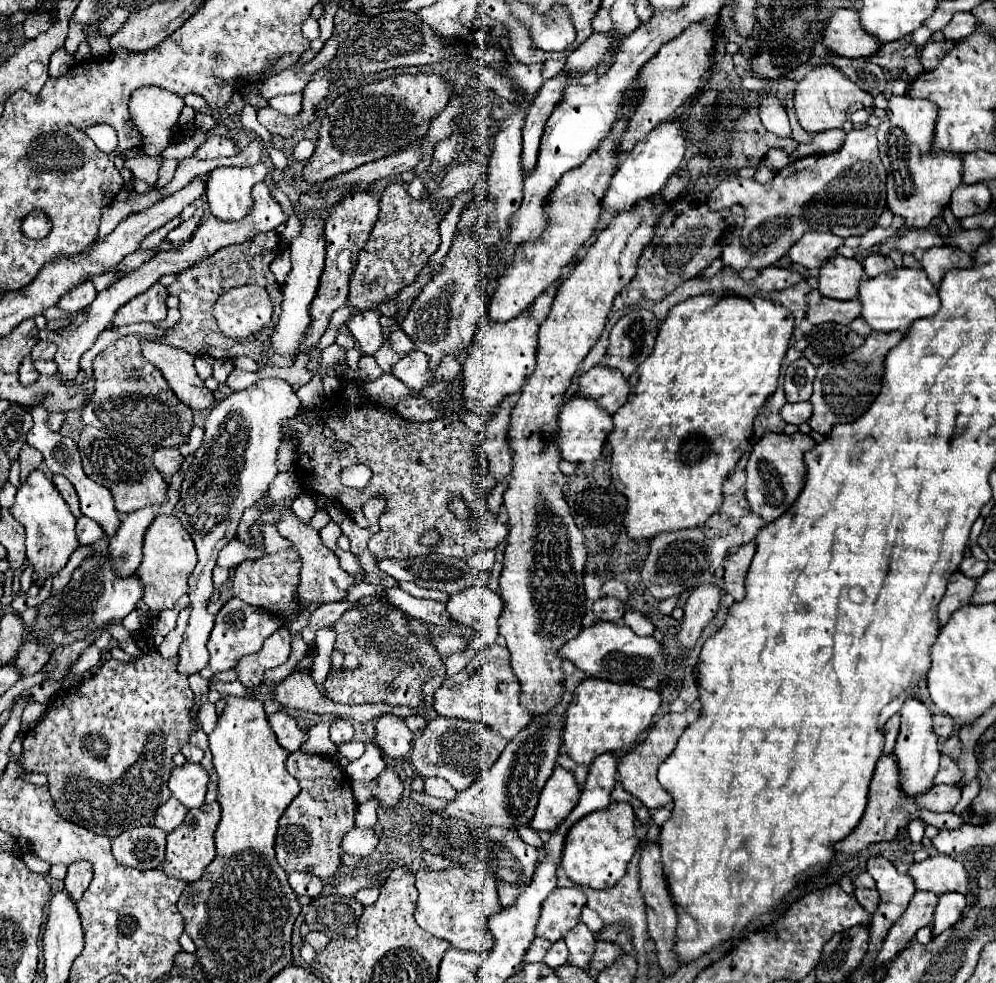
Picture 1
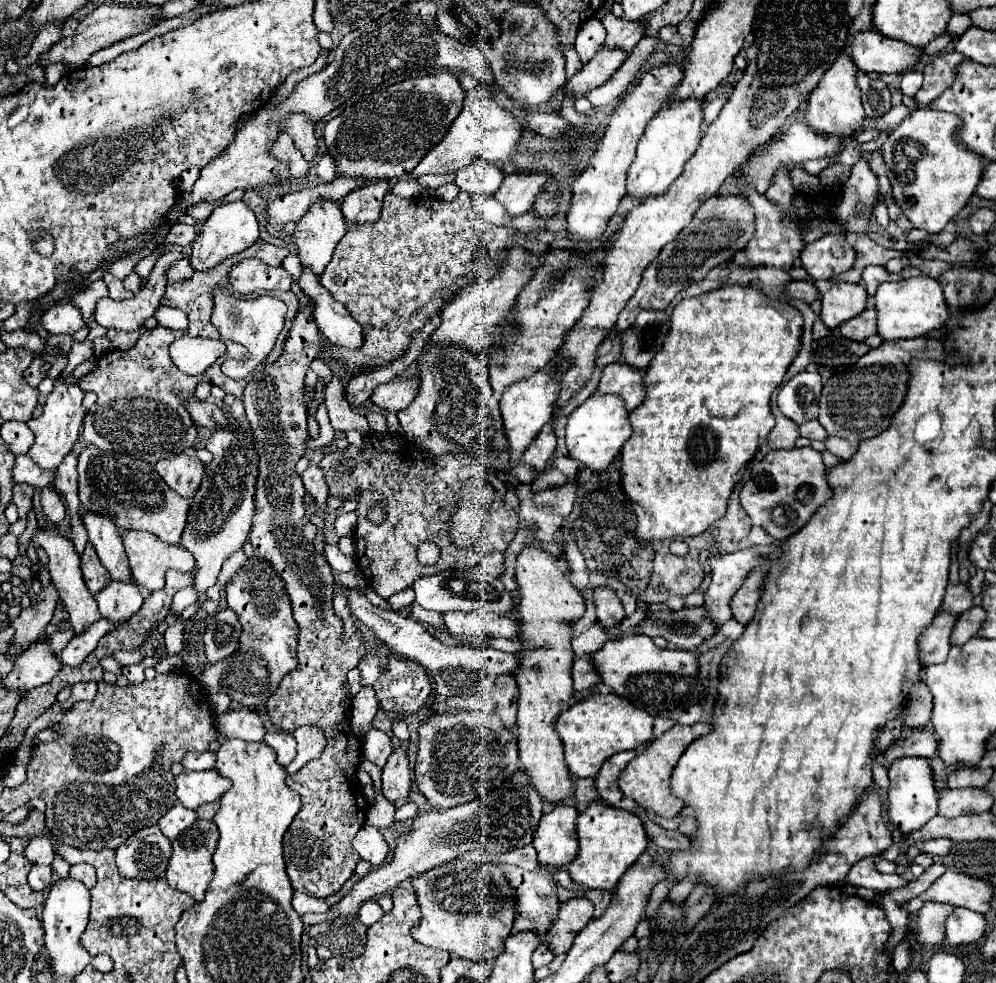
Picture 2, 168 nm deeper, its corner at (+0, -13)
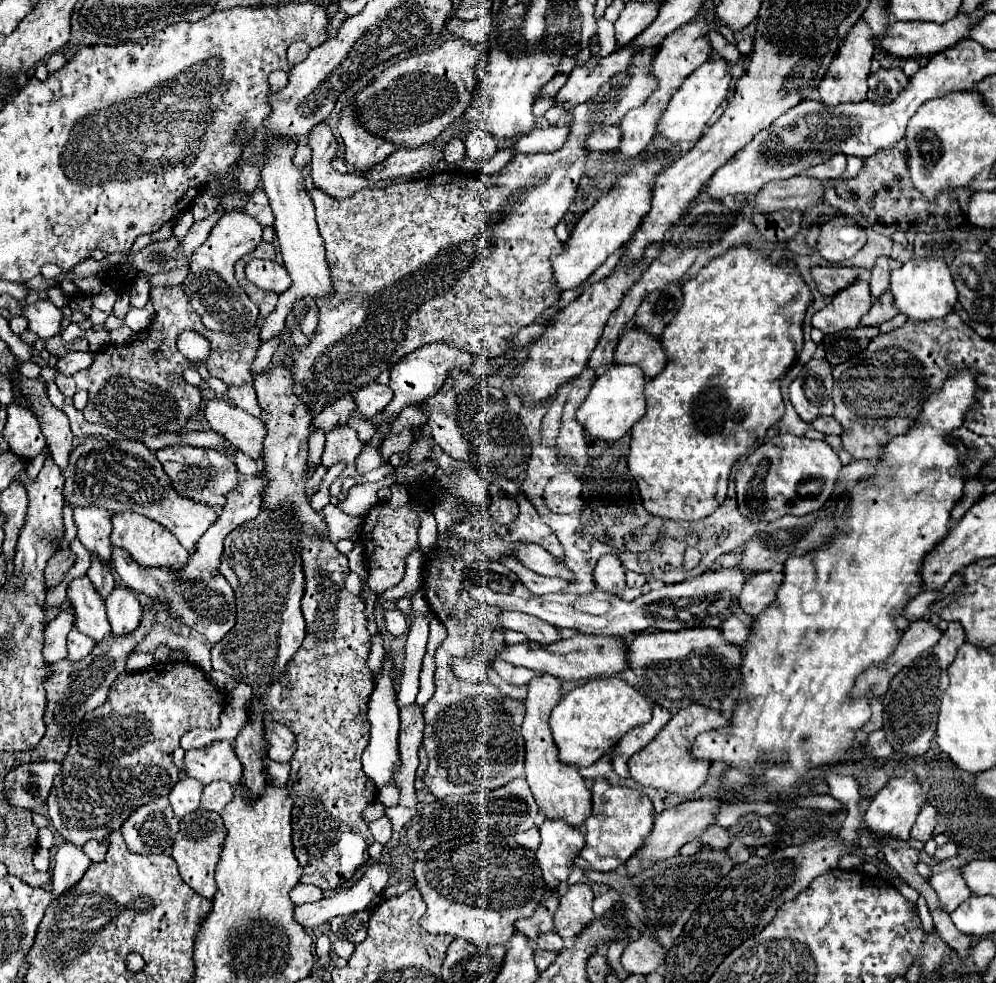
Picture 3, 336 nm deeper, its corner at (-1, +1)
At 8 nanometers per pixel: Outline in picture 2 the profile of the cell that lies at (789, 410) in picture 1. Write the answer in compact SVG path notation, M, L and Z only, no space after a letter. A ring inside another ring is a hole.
M810 420L802 426L798 426L798 432L800 432L800 436L810 438L810 440L822 440L822 442L826 440L826 430L818 424L818 420Z

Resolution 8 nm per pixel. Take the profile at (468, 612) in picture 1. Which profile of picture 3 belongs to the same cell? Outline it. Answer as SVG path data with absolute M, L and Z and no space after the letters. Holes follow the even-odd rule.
M501 612L499 622L503 628L507 630L515 630L515 632L523 632L531 642L537 644L553 644L559 642L559 628L531 616L531 614L523 614L523 612Z

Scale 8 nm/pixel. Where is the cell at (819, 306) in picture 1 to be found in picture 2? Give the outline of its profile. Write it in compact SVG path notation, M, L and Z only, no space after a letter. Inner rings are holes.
M866 308L866 312L854 316L852 320L846 320L838 326L838 334L844 338L850 338L854 342L862 342L866 336L876 334L876 316L874 308Z

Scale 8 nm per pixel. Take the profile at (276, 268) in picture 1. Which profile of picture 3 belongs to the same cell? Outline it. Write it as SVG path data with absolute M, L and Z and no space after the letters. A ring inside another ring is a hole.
M251 260L245 268L247 280L263 290L271 290L275 294L283 294L291 286L289 272L277 264L267 260Z

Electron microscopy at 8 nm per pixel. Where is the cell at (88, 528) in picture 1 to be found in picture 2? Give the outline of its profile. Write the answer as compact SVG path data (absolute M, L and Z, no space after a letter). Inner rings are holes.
M88 542L84 552L82 552L82 576L84 576L84 582L88 586L88 590L94 594L98 592L102 586L106 586L110 582L110 574L108 570L104 568L104 564L98 560L98 554L94 552L94 546Z

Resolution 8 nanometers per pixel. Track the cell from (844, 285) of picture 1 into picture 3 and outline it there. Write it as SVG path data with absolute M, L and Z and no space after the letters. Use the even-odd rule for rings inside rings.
M861 280L847 290L841 290L831 300L831 304L819 310L813 316L811 326L819 328L825 334L833 334L833 332L847 330L847 328L857 328L861 326L861 318L869 312L871 304L873 302L869 294L869 284Z

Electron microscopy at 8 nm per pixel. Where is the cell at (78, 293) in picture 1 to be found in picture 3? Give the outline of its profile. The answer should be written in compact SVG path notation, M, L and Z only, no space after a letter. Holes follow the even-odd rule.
M37 300L25 306L23 318L27 320L27 328L43 340L57 336L61 328L61 320L63 320L61 310L53 306L53 302L43 302L43 300Z

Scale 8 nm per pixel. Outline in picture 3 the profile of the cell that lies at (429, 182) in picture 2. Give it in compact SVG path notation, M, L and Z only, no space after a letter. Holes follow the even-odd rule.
M453 138L445 150L443 150L443 158L449 162L449 164L457 164L461 158L465 156L465 144L461 138Z

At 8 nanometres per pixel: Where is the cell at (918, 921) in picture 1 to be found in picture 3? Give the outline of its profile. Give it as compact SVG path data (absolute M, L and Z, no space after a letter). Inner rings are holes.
M959 868L955 870L945 870L939 874L933 874L929 884L933 886L933 890L939 894L941 906L945 912L953 912L965 898L969 898L973 892L971 888L967 888L963 874Z

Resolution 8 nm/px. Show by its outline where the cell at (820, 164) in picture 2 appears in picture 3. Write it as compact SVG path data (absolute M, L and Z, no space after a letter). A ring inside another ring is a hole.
M839 154L839 156L831 158L831 160L827 160L825 164L819 164L806 169L803 174L818 180L826 178L839 178L839 176L843 174L845 166L847 166L847 160Z

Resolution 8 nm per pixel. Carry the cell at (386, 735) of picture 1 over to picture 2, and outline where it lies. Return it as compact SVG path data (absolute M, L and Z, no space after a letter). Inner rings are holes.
M394 720L394 724L392 724L392 734L394 734L394 738L400 742L400 744L406 744L408 740L410 740L410 736L408 736L408 728L406 728L406 722L404 720Z

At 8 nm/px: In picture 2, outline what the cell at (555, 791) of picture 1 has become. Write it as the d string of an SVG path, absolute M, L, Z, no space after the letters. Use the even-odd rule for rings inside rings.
M562 802L542 816L532 842L542 866L562 868L576 858L576 818L576 808Z

